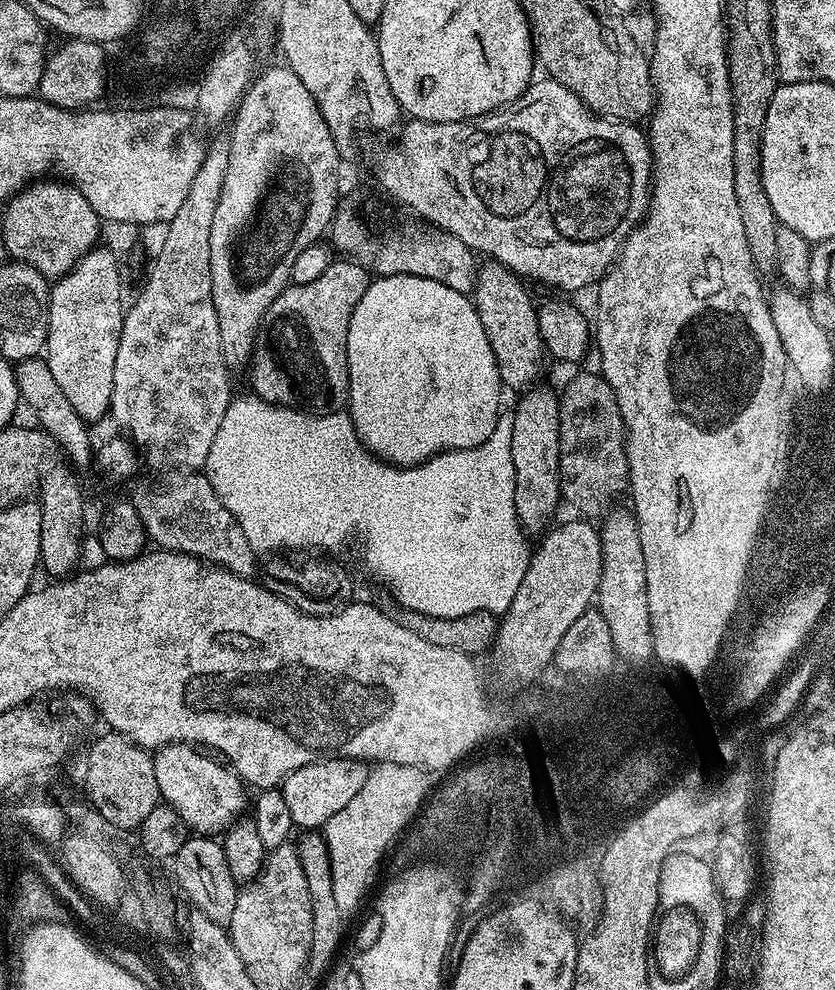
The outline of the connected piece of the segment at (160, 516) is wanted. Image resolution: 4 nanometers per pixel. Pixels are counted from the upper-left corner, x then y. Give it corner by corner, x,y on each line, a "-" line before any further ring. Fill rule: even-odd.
192,470
187,474
176,474
169,482
168,488
156,488
145,496
135,497
134,503
148,532
148,539
157,549
165,552
185,552
188,556
197,556
205,564
219,566
232,572
235,576
255,577
257,553
253,552
250,542
246,542
246,534
242,534
242,526
222,506
214,486
210,486
207,475

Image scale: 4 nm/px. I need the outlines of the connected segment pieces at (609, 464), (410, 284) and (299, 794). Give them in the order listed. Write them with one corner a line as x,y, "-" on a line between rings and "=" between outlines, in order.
592,372
578,373
558,396
560,494
563,503
577,508
584,518
603,517
613,507
612,500
629,491
628,449
618,402
603,376
=
410,274
376,276
369,283
366,294
358,298
358,306
354,306
354,314
350,314
350,326
346,334
346,362
348,363
346,411
352,417
352,426
364,447
371,455
383,460
386,464
411,468
413,464
421,464
431,456
437,456
443,452
457,452
474,446
484,446
486,438
494,434
494,426
502,415
502,409
500,409
502,385
498,366
494,362
494,350
490,350
486,330
482,330
482,322
476,313
475,303
467,295
452,290
440,282
434,282
431,278
412,277
=
319,760
291,772
284,779
282,791
286,798
286,806
290,809
293,825
302,830
321,829
326,821
353,801
354,794
365,785
369,771
369,765
362,760

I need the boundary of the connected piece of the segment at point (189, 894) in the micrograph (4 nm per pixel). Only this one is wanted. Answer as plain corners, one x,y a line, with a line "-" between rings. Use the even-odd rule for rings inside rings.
199,834
189,835
188,840
170,861
170,872
179,877
183,899
195,908
195,911
206,914
216,924
228,925
230,914
234,914
234,902
238,883
226,864
226,855
219,839

